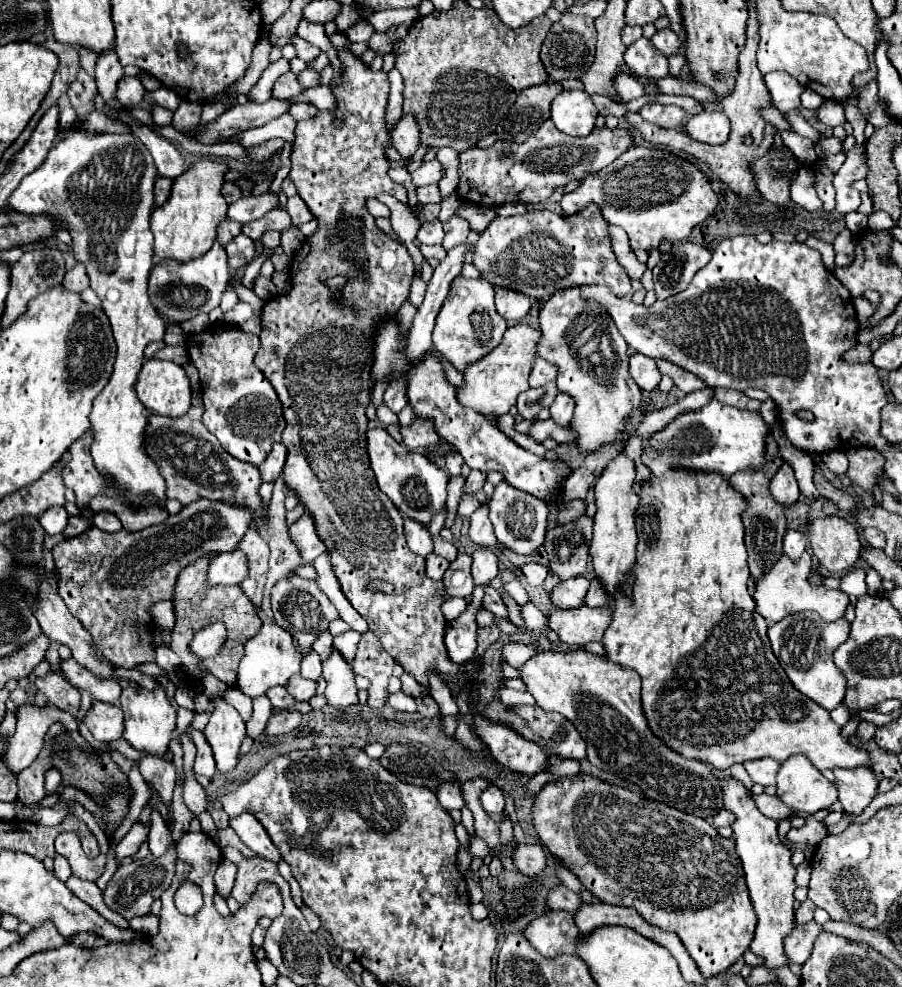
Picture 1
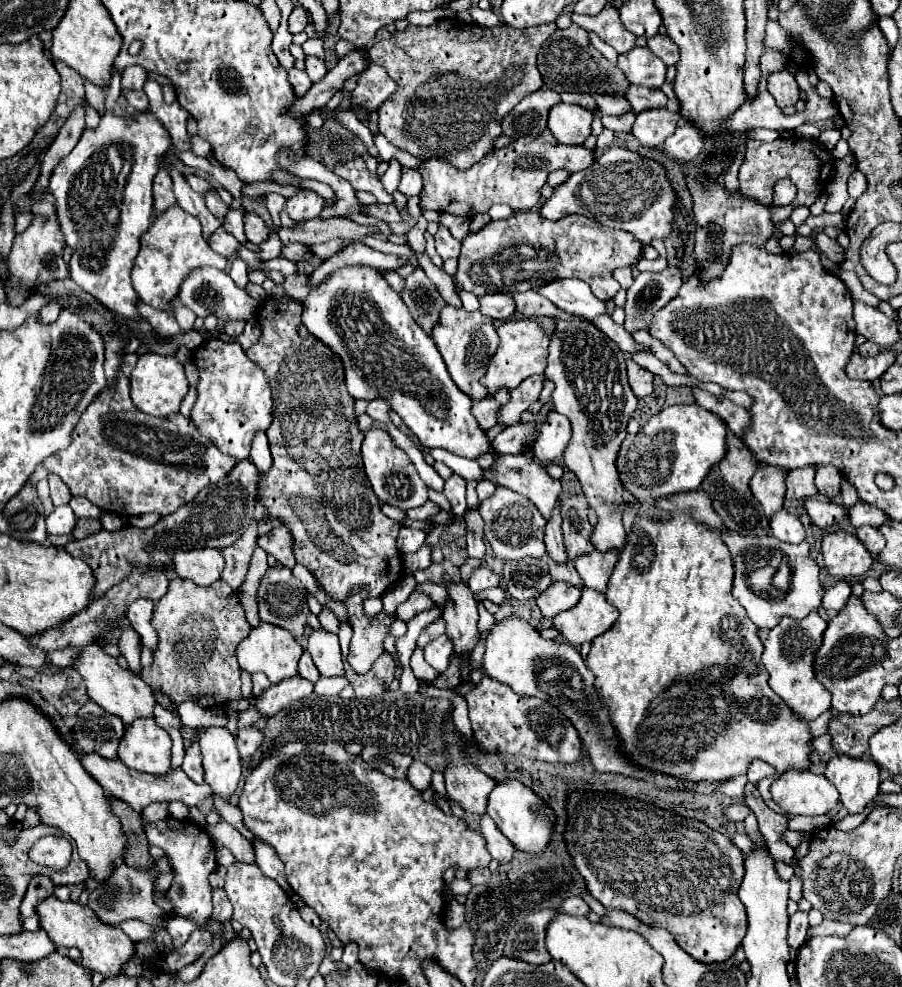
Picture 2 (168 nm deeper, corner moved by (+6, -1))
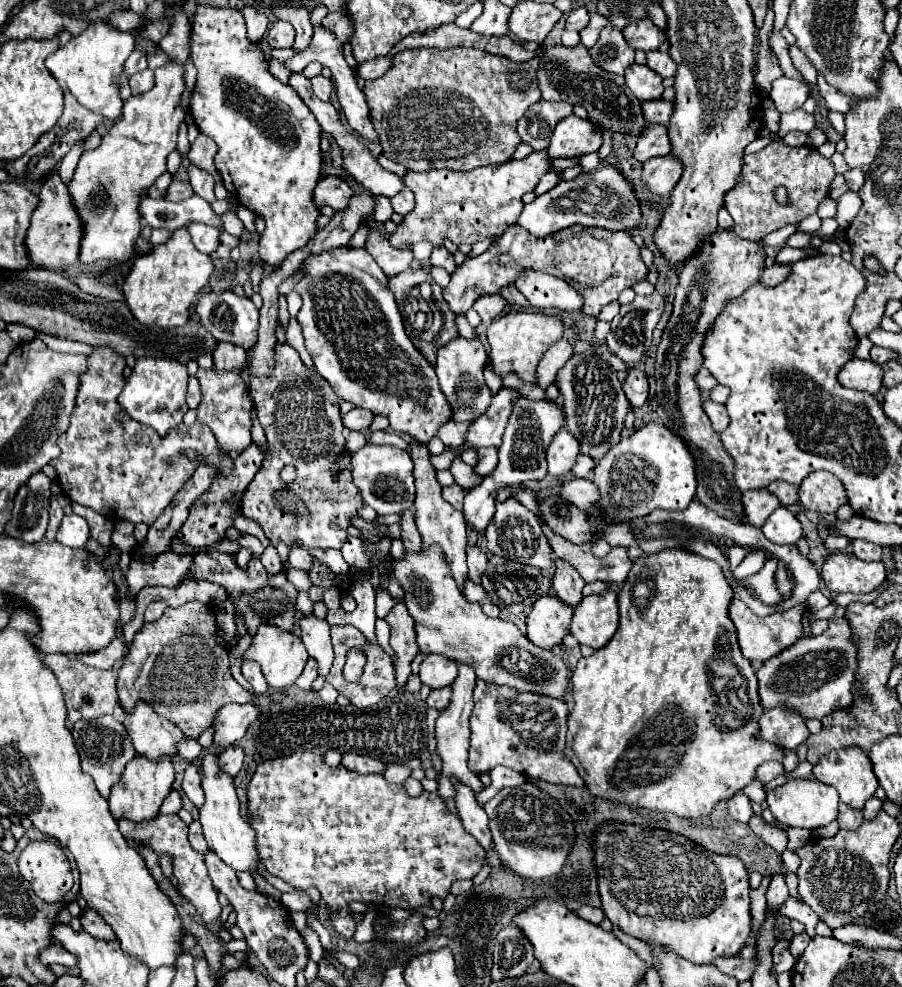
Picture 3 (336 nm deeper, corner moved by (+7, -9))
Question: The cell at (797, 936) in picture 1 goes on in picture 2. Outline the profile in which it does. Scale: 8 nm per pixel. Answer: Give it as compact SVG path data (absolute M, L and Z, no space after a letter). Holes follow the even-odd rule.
M823 920L819 926L807 928L807 940L815 938L815 936L847 936L847 932L851 932L851 924Z

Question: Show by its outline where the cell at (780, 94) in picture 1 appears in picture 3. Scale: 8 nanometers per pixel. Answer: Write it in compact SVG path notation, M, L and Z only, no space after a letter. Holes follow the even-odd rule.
M782 76L782 78L774 80L770 98L774 100L778 112L792 112L796 108L802 108L802 104L808 98L808 92L810 92L810 88L806 82Z

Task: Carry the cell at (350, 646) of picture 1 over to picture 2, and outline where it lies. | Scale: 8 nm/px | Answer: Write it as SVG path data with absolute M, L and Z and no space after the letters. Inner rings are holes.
M325 608L321 612L321 616L319 616L319 622L321 622L321 628L323 630L327 630L331 634L337 634L339 632L339 620L329 610L325 610Z

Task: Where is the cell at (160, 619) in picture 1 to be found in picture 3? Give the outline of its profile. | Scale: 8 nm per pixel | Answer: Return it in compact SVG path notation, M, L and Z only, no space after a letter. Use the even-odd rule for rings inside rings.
M152 602L152 604L148 604L148 608L146 608L146 612L144 612L144 620L146 620L146 622L158 620L158 618L162 616L164 608L166 608L164 602Z

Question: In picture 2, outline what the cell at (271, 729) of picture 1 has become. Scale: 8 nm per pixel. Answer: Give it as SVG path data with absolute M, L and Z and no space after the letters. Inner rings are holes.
M243 728L239 730L239 736L237 736L237 748L241 752L241 756L251 756L265 740L265 734L261 728Z

